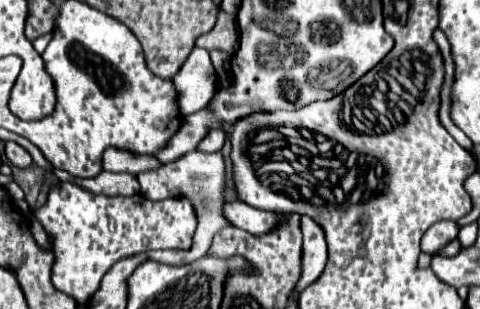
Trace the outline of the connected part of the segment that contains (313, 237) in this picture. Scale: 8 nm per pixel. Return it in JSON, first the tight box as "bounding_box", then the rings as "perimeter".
{"bounding_box":[296,216,328,292],"perimeter":[[[310,216],[300,218],[300,228],[304,234],[304,254],[302,254],[302,276],[296,284],[296,290],[302,292],[322,274],[328,258],[328,246],[324,232],[320,230],[318,222],[314,222]]]}

